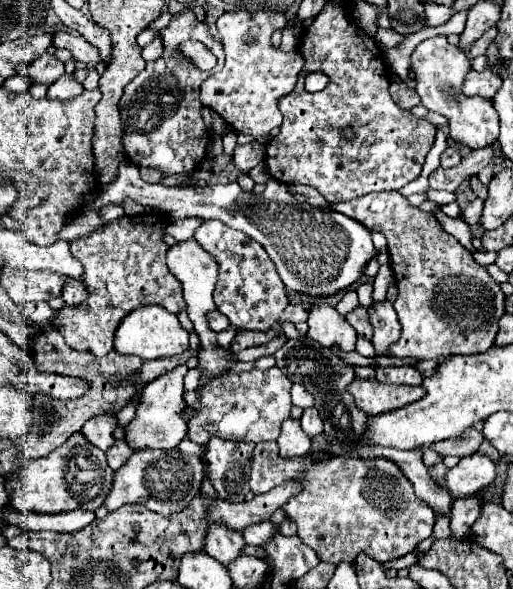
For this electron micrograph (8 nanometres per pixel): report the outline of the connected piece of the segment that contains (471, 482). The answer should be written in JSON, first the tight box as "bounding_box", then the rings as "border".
{"bounding_box":[442,454,496,496],"border":[[[472,454],[460,460],[458,466],[454,466],[442,488],[450,490],[452,496],[470,496],[484,488],[488,488],[496,480],[496,464],[486,458],[484,454]]]}

